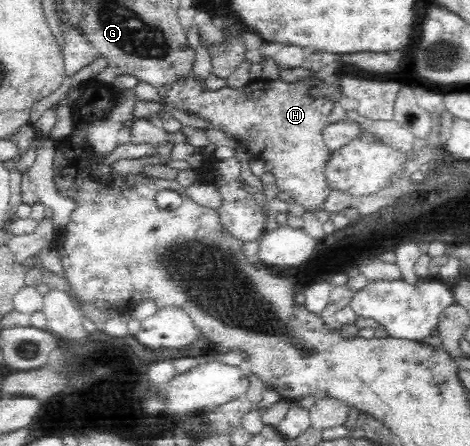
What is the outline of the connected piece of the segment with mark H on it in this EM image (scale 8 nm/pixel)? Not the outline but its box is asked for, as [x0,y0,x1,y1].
[156,74,334,211]

